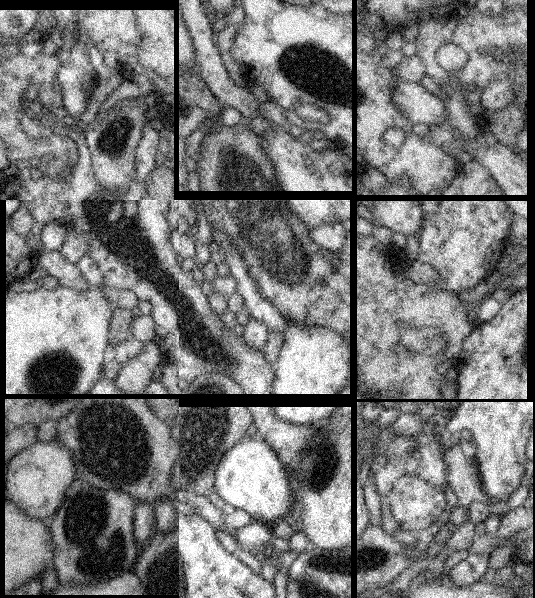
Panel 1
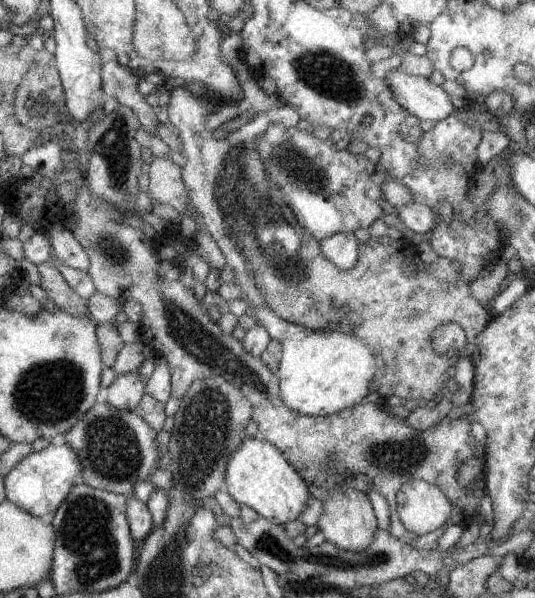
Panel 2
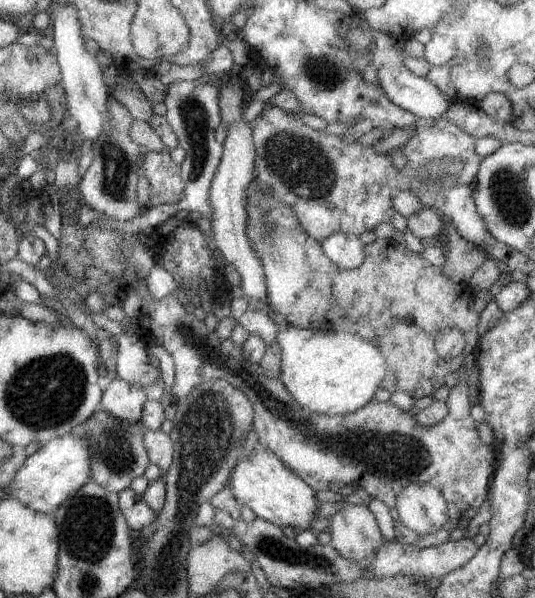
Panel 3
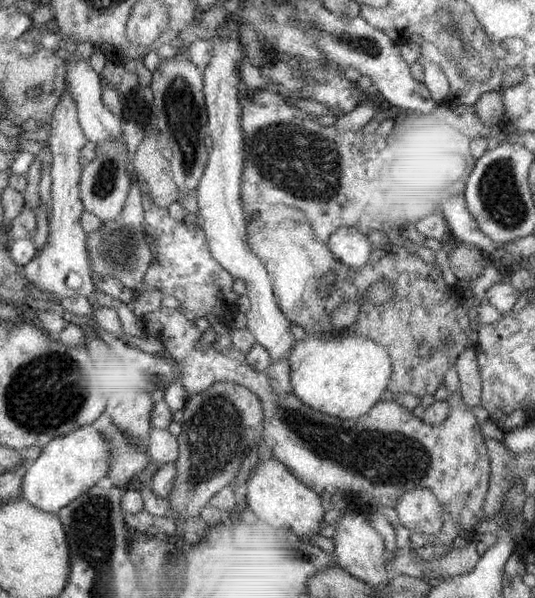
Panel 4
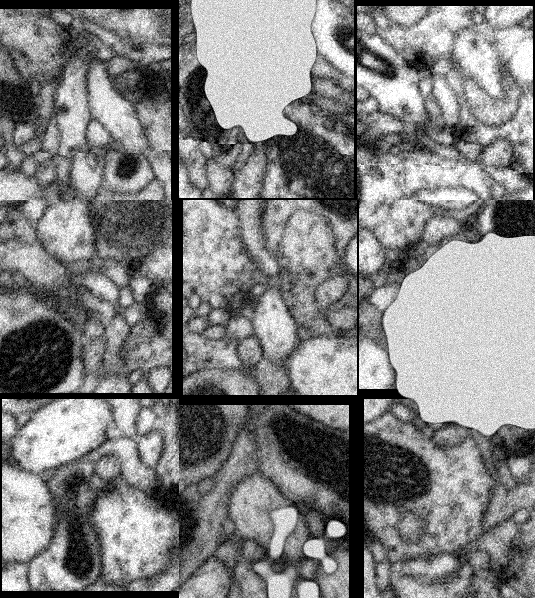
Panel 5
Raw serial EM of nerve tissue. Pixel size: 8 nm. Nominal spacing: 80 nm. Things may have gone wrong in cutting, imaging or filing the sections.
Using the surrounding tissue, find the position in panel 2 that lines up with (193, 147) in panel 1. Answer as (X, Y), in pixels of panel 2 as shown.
(197, 156)

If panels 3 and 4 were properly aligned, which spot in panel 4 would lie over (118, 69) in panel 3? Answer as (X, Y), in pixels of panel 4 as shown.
(115, 64)

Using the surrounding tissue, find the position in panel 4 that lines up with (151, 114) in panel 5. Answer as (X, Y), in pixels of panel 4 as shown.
(135, 121)

